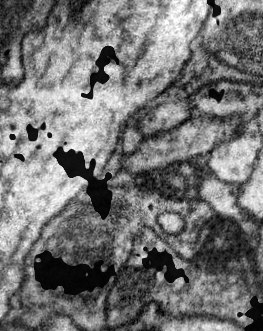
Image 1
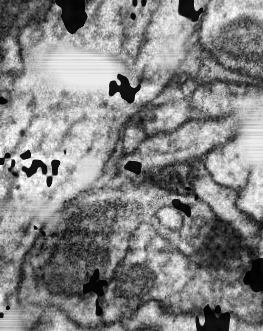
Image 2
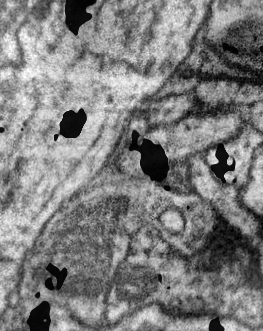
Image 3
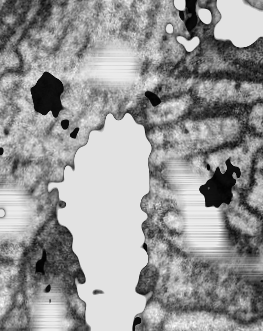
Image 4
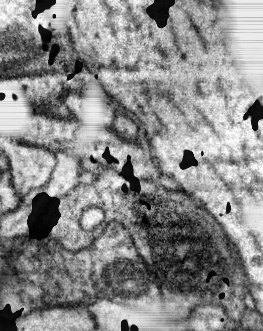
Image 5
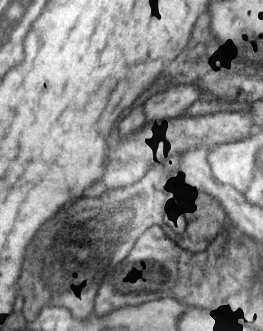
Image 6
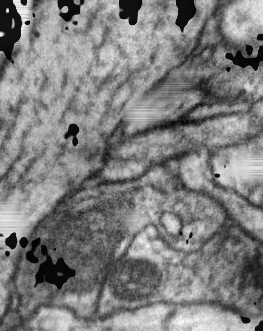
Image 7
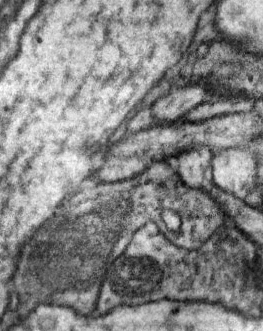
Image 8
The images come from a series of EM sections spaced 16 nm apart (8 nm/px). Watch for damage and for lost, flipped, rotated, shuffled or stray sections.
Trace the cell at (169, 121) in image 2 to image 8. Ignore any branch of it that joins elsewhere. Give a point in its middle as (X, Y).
(169, 109)

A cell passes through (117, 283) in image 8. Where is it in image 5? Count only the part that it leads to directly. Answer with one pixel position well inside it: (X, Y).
(38, 274)

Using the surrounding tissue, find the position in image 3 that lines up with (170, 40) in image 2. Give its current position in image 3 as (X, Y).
(175, 37)

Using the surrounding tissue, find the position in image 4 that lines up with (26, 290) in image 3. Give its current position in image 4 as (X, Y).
(30, 289)

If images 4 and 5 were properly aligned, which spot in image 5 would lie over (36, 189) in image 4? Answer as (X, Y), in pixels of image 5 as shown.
(222, 185)

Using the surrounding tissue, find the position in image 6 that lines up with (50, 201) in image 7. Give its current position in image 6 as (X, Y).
(50, 206)

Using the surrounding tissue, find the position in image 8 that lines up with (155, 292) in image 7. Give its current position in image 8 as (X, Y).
(158, 289)

